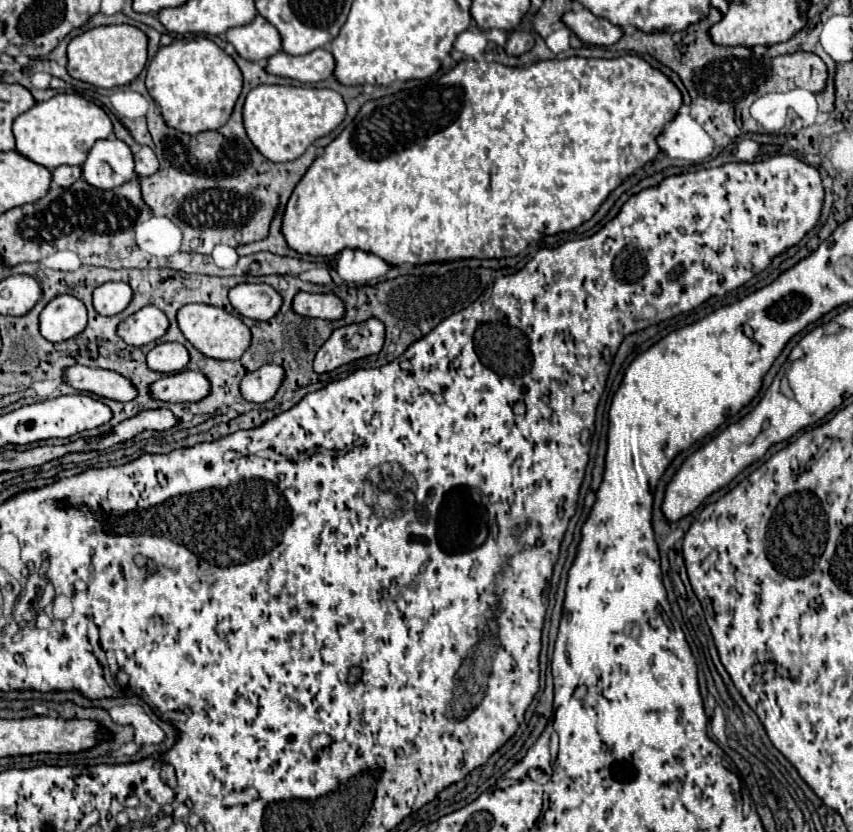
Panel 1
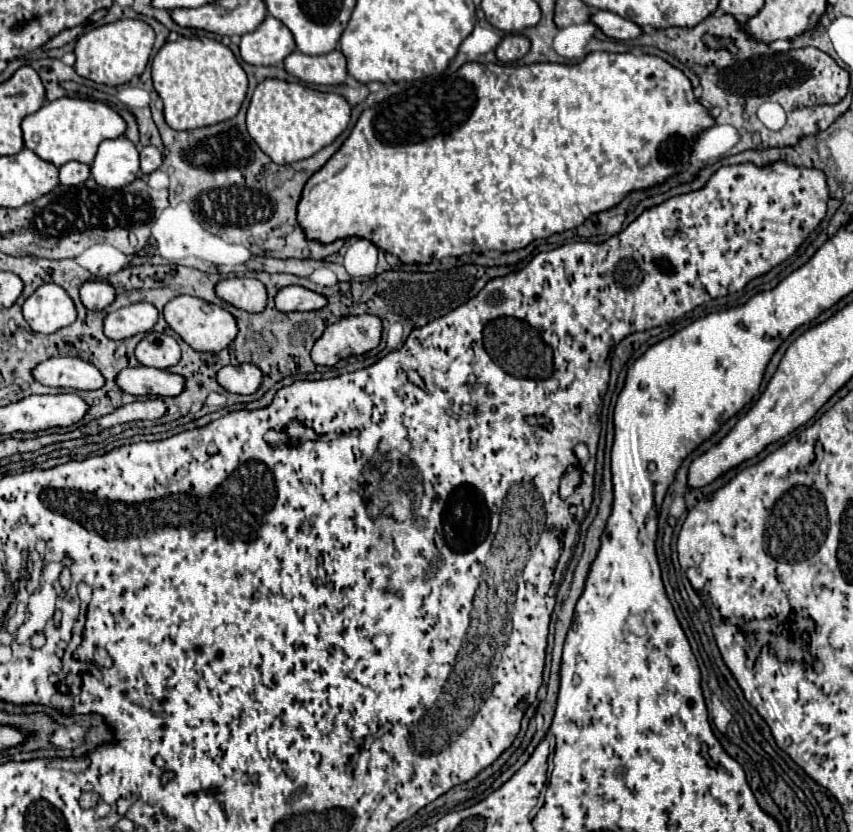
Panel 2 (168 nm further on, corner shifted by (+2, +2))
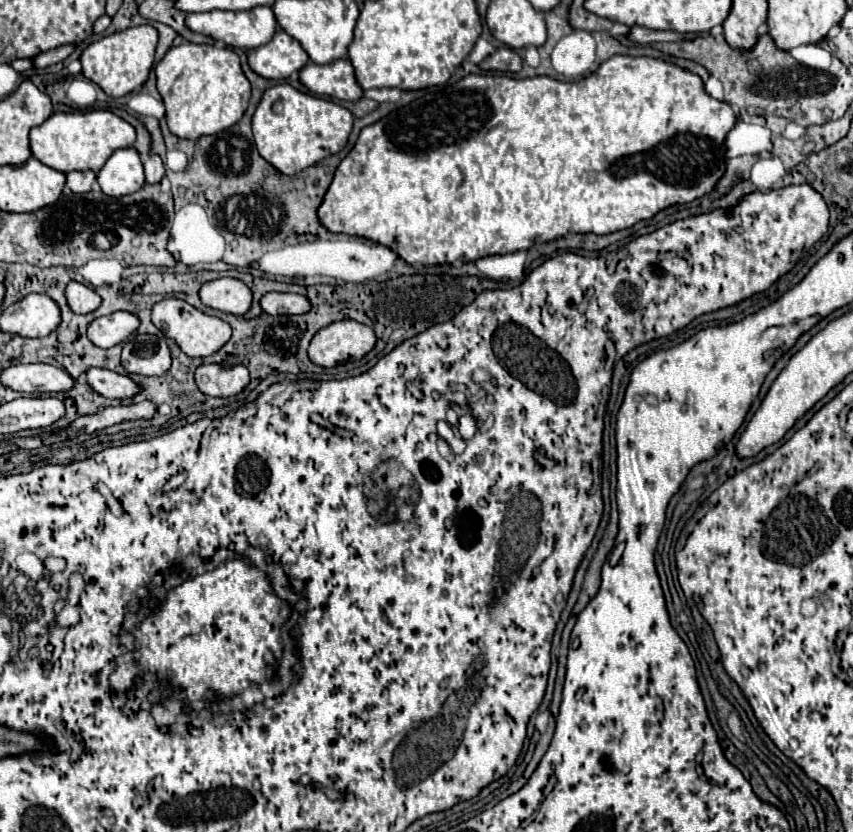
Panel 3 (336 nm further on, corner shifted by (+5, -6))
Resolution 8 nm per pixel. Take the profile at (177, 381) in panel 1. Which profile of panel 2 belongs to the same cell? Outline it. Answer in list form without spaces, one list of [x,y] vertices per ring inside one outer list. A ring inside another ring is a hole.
[[[135,366],[125,368],[121,374],[117,374],[117,386],[121,386],[123,392],[135,394],[135,396],[177,396],[183,392],[185,380],[179,374],[171,374],[167,370],[147,368],[147,366]]]

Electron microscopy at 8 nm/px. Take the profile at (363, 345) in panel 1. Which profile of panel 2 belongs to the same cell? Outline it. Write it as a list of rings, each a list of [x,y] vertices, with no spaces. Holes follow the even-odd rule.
[[[373,314],[349,316],[325,328],[313,344],[311,358],[315,364],[333,366],[343,358],[365,354],[381,340],[381,320]]]

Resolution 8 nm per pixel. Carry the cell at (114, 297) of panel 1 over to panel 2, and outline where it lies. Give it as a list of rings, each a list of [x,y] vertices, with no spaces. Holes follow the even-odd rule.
[[[85,282],[79,294],[83,306],[89,310],[103,310],[115,300],[115,288],[109,282]]]

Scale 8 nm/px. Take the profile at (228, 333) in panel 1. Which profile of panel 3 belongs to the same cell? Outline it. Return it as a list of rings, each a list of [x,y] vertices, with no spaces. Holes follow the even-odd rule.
[[[164,298],[162,302],[158,302],[152,308],[152,322],[158,330],[162,330],[170,340],[174,340],[180,350],[192,358],[206,358],[216,354],[232,336],[232,328],[230,324],[226,324],[224,320],[204,314],[202,310],[196,310],[194,306],[190,306],[184,300],[178,298]]]

